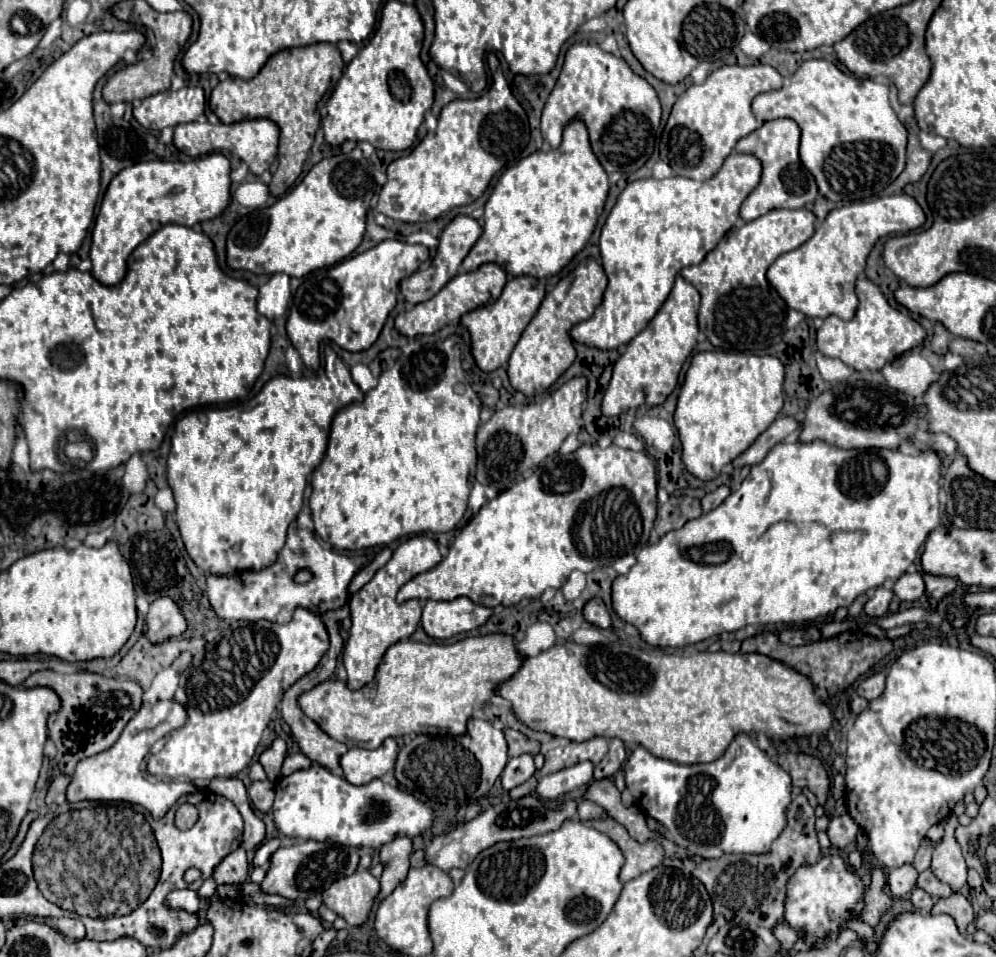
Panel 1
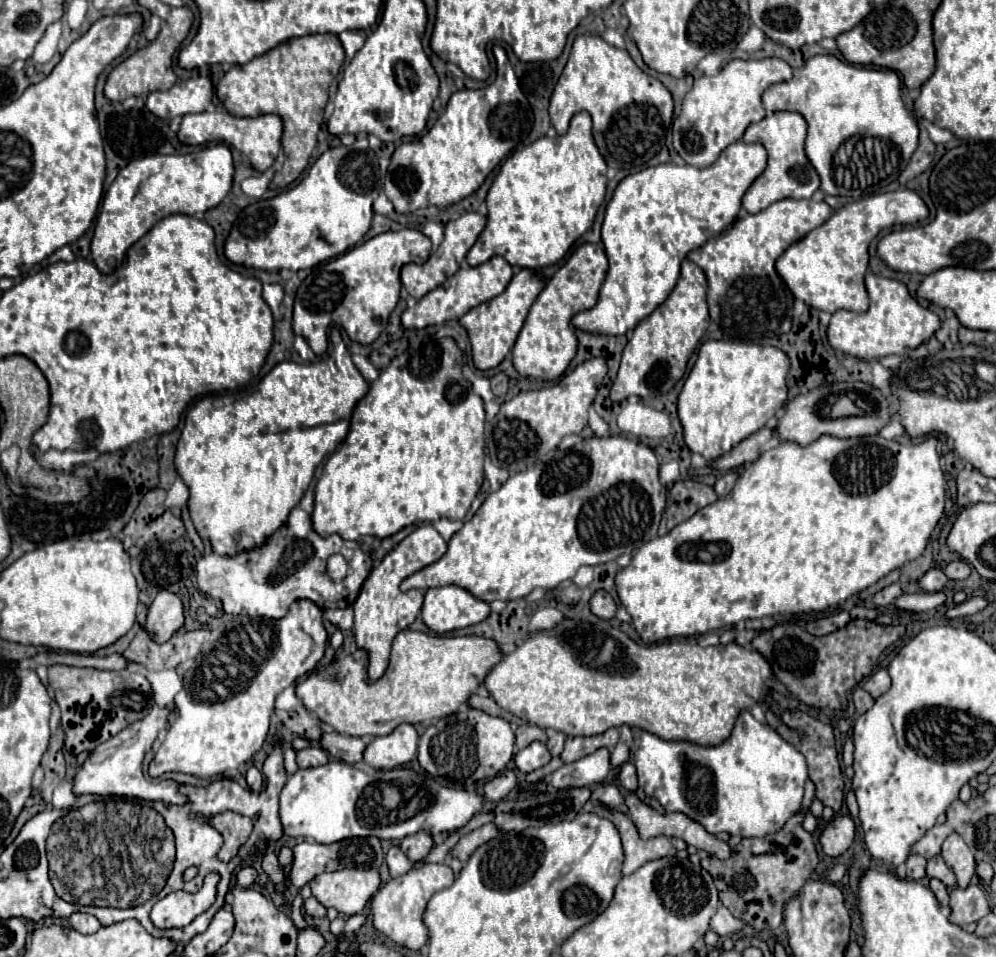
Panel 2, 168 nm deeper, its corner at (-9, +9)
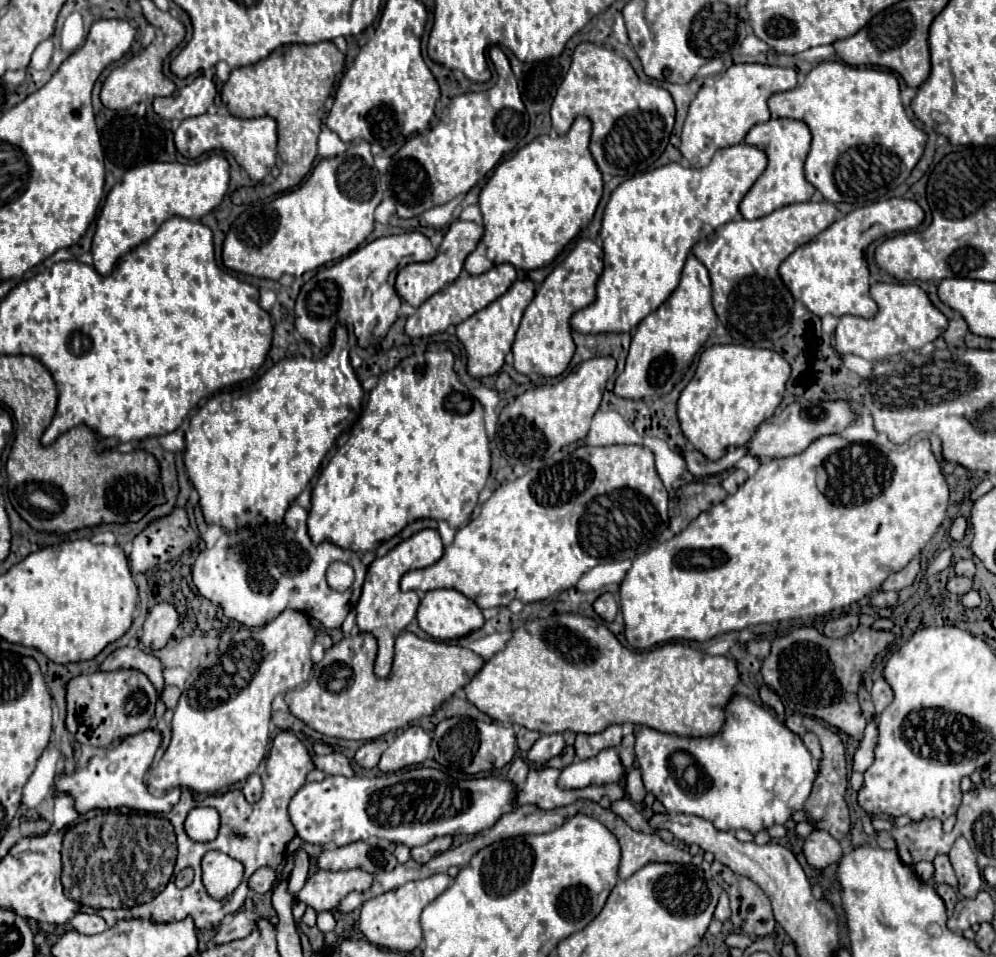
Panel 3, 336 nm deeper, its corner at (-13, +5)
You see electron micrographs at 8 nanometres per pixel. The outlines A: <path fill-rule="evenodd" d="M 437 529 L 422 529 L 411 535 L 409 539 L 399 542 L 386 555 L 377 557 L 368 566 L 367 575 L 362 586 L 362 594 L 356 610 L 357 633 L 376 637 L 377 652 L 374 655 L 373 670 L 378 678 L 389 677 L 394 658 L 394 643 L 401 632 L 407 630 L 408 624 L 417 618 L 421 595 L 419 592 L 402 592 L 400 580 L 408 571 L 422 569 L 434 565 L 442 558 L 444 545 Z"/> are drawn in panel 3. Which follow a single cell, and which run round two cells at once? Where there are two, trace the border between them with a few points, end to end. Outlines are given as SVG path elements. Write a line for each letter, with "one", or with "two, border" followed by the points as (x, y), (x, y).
A: one

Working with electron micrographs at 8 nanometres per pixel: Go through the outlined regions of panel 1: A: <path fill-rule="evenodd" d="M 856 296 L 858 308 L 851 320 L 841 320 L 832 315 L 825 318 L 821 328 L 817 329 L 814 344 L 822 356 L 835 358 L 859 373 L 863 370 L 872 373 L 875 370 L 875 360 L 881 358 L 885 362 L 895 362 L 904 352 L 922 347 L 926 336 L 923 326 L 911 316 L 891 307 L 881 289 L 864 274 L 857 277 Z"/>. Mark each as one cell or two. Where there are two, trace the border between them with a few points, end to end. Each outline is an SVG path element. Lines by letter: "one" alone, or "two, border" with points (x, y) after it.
A: one

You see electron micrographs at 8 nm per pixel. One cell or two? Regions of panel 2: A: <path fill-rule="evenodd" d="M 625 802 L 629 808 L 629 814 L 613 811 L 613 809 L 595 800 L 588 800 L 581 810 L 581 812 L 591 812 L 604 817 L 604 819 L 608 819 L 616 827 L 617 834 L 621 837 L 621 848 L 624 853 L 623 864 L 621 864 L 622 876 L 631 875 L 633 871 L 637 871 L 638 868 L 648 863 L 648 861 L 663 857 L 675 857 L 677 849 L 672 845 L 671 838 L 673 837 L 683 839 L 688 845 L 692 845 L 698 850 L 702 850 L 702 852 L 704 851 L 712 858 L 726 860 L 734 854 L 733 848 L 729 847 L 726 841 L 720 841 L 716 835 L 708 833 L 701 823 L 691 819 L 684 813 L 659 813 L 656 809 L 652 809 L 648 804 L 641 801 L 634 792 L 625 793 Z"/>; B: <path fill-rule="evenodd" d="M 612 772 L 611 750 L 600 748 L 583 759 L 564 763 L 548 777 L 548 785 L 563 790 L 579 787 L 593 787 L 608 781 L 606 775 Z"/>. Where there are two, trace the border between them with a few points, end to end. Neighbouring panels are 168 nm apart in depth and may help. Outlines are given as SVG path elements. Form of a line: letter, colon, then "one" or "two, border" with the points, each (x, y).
A: two, border (629, 814), (629, 819), (642, 838), (649, 838), (652, 835), (660, 834), (670, 838)
B: one

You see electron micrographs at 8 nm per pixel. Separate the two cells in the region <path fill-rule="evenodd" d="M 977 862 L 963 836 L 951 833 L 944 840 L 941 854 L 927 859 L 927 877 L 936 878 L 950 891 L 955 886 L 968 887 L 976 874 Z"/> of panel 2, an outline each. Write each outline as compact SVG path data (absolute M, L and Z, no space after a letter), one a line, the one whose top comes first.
M955 832L948 835L942 844L941 854L948 868L954 872L957 886L961 889L968 887L976 874L977 862L963 836Z
M942 854L935 855L930 859L927 859L927 877L936 878L941 883L946 885L946 888L950 891L957 886L957 879L954 872L948 868L947 863L944 862Z

